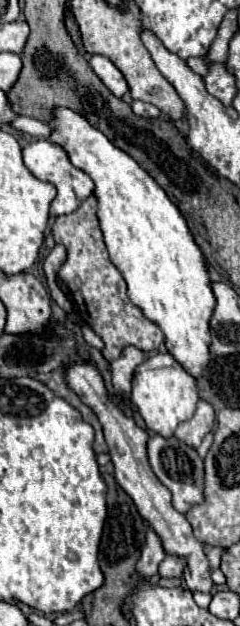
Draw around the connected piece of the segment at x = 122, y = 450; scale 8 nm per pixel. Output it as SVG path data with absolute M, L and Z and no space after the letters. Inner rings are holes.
M70 363L64 377L66 377L66 385L82 399L82 403L86 403L98 415L102 429L104 429L106 443L108 443L108 451L110 451L110 457L114 463L114 477L116 477L118 485L132 497L138 513L158 533L166 553L180 555L186 561L186 567L184 567L186 587L192 593L194 591L212 591L214 583L210 579L210 567L208 567L208 559L202 551L202 543L198 543L194 539L192 525L170 503L172 493L158 481L158 477L154 477L154 471L150 469L148 453L146 453L148 433L144 429L140 429L132 417L128 417L126 413L122 413L122 409L118 409L116 401L108 395L106 387L104 387L104 379L94 363Z

